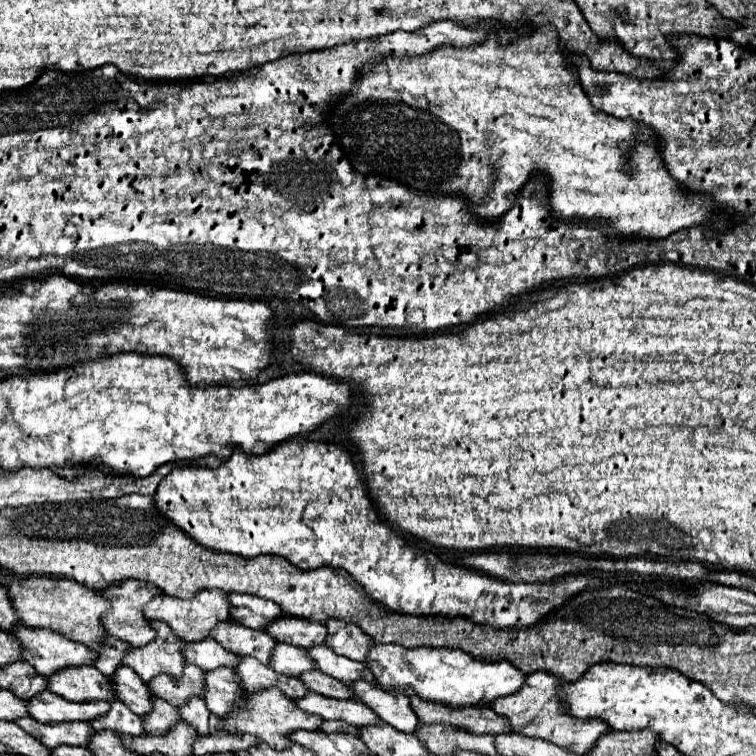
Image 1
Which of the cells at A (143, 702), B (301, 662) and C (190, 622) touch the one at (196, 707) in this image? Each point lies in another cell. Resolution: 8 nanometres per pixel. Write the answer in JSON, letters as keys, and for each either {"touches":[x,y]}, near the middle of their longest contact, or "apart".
{"A":"apart","B":"apart","C":"apart"}

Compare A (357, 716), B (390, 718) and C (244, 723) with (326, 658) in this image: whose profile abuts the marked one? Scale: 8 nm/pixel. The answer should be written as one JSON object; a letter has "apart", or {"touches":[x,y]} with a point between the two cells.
{"A":"apart","B":{"touches":[364,680]},"C":"apart"}

